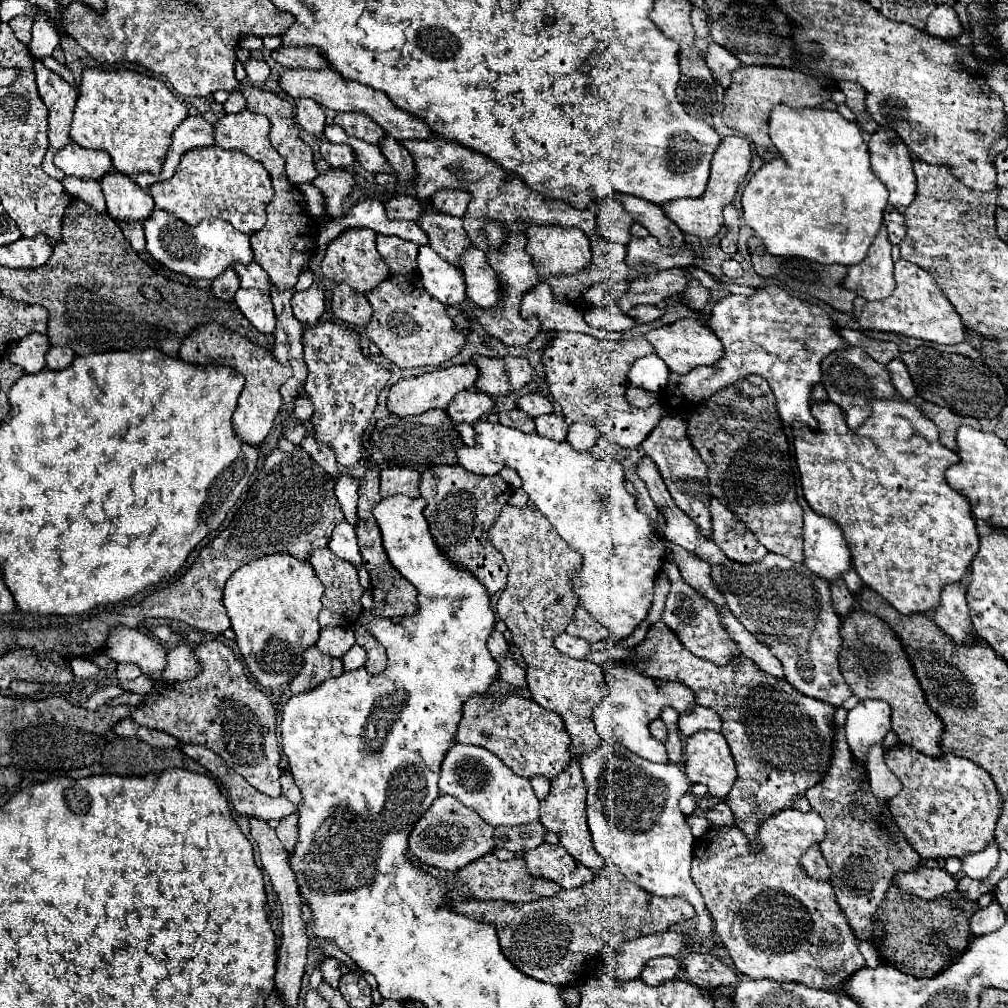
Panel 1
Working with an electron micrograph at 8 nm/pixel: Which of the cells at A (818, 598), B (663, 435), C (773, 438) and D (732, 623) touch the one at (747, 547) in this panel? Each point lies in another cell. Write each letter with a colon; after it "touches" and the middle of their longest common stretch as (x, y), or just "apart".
A: touches (734, 560)
B: touches (710, 517)
C: touches (741, 521)
D: apart

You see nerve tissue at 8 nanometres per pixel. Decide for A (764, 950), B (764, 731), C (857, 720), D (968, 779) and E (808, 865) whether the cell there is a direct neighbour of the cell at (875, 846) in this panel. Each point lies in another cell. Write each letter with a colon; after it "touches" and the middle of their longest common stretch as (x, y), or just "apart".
A: touches (842, 910)
B: touches (831, 753)
C: touches (847, 742)
D: touches (902, 832)
E: touches (826, 861)

